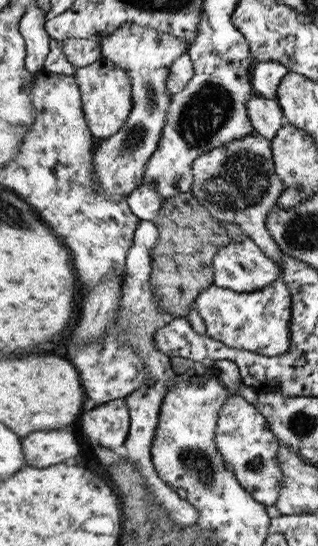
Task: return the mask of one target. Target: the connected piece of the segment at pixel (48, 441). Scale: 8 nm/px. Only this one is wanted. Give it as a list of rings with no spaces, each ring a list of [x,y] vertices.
[[[38,431],[24,439],[28,465],[34,467],[48,467],[64,461],[72,465],[81,457],[78,445],[72,431]]]

